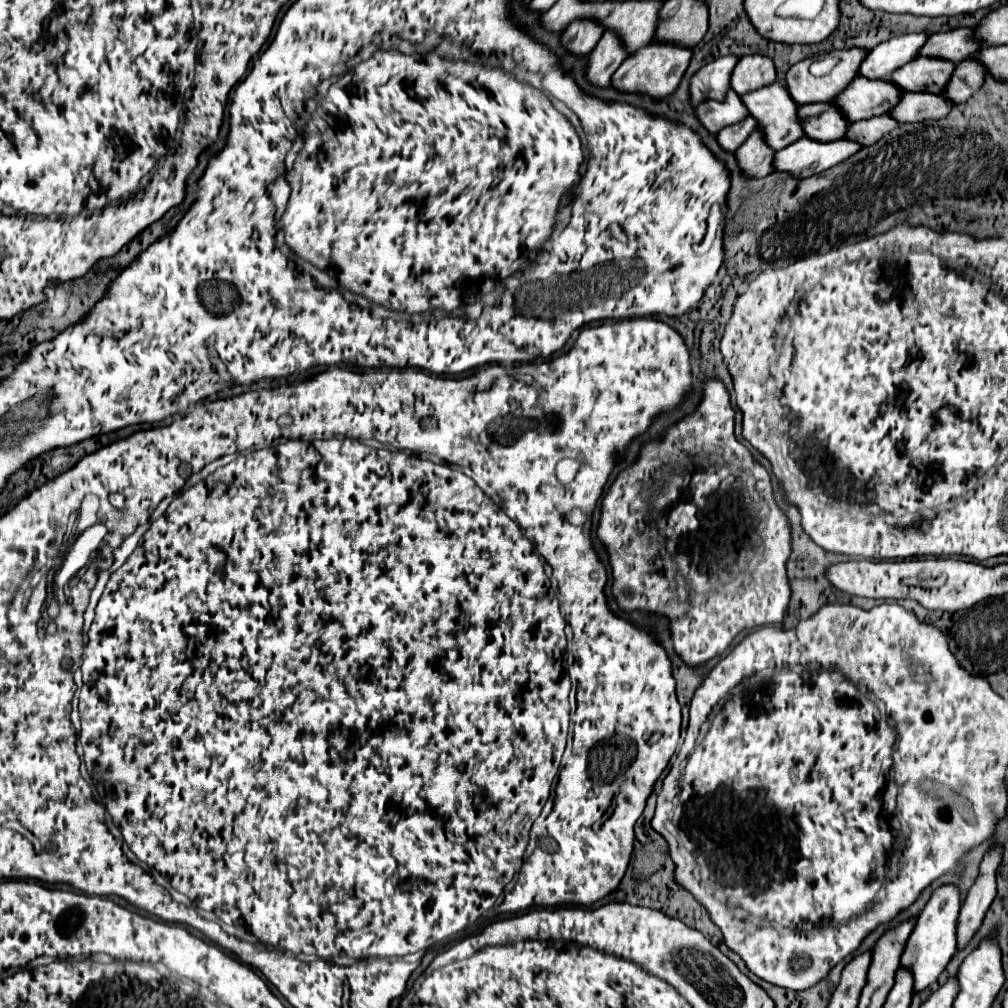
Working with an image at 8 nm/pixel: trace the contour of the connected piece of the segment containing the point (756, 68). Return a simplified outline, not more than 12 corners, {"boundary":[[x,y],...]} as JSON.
{"boundary":[[740,58],[730,86],[744,96],[776,80],[774,62]]}

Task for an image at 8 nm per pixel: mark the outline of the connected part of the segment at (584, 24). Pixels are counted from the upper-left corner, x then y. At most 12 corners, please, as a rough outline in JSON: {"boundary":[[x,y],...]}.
{"boundary":[[576,18],[562,36],[570,52],[594,50],[606,28],[594,18]]}

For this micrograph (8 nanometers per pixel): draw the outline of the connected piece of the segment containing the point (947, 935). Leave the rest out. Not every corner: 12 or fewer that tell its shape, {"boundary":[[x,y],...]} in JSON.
{"boundary":[[944,884],[918,914],[902,966],[916,992],[958,952],[960,888]]}

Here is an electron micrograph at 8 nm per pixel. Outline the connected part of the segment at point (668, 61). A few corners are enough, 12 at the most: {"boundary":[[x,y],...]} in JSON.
{"boundary":[[652,40],[612,76],[622,92],[666,98],[692,50]]}

